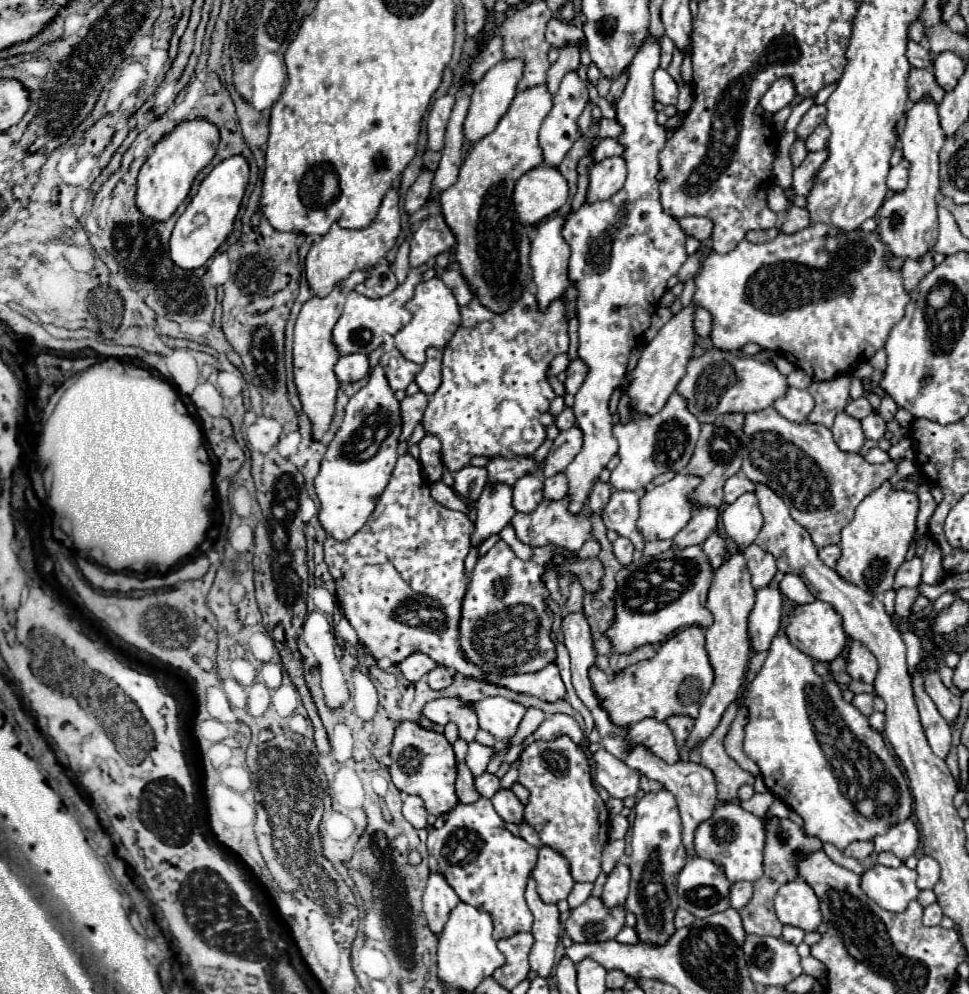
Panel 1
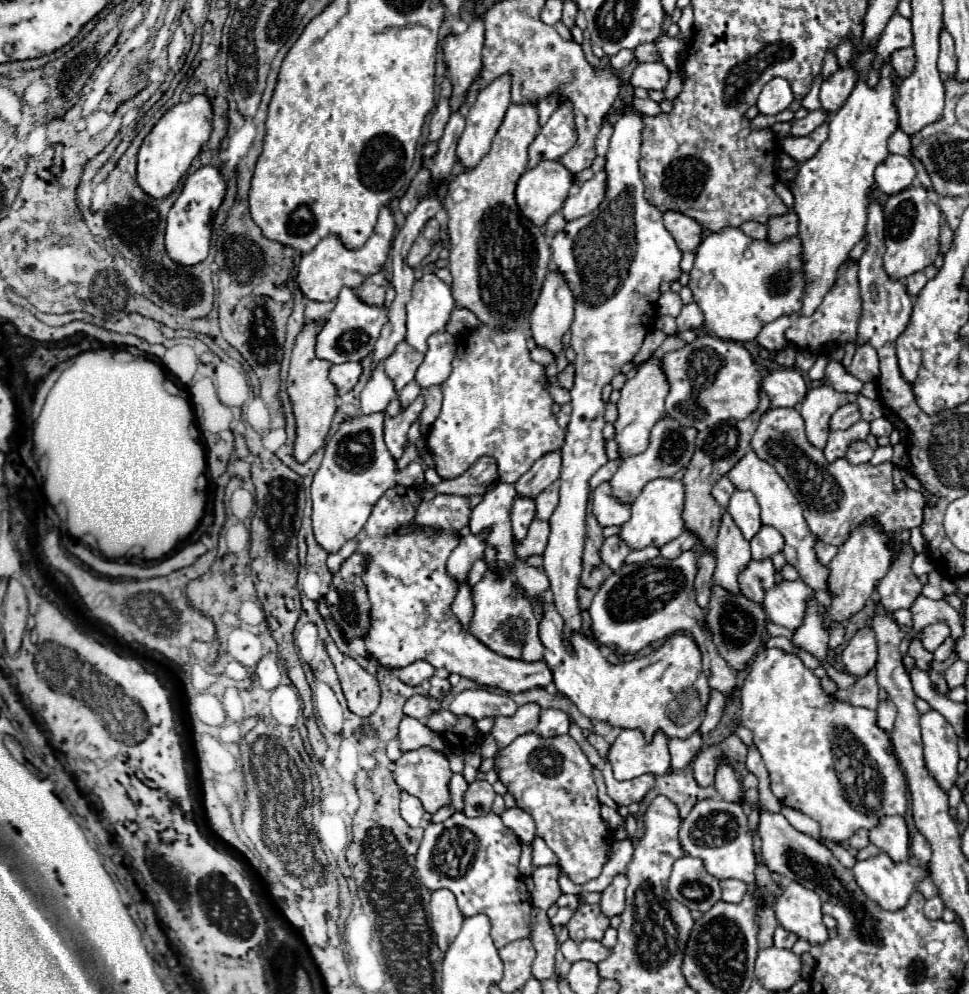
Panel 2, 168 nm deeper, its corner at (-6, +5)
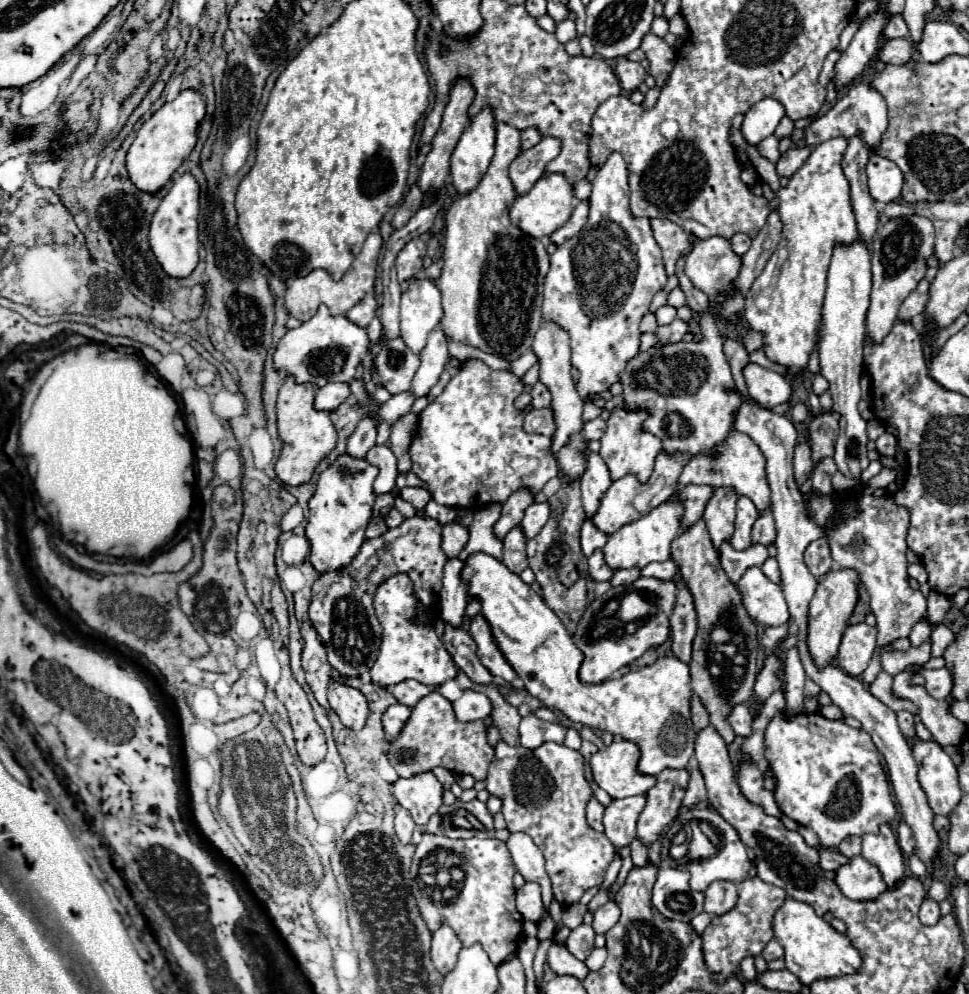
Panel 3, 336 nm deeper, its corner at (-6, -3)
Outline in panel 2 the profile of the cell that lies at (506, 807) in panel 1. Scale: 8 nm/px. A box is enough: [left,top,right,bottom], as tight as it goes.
[502,808,536,846]

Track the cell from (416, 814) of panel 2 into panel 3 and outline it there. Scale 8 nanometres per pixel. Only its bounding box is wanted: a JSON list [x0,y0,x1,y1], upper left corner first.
[394,808,416,844]

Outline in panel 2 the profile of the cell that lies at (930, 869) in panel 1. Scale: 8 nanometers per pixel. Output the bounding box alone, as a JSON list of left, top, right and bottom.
[910,832,932,868]

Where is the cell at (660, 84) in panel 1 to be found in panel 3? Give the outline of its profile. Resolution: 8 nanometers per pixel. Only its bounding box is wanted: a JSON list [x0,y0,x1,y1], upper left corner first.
[614,58,648,92]

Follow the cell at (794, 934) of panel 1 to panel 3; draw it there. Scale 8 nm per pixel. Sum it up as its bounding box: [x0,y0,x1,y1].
[762,940,784,962]

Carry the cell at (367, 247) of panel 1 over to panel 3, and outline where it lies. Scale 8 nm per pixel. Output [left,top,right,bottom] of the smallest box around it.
[286,230,382,320]

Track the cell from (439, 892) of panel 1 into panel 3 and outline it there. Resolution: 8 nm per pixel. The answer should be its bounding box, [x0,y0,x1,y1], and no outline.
[432,924,462,976]

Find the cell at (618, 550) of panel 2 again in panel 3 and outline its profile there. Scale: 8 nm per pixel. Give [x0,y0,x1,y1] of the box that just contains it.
[588,550,614,582]

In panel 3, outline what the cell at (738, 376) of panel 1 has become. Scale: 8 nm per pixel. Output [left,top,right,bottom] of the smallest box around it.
[620,256,742,456]

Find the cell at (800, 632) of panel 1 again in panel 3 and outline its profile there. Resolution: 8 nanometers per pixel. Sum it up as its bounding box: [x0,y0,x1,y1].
[736,568,790,626]

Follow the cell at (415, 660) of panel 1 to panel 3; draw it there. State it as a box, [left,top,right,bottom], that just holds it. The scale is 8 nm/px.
[388,680,434,706]

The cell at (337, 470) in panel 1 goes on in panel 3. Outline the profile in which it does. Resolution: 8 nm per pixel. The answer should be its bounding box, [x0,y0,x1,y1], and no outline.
[306,452,378,572]

